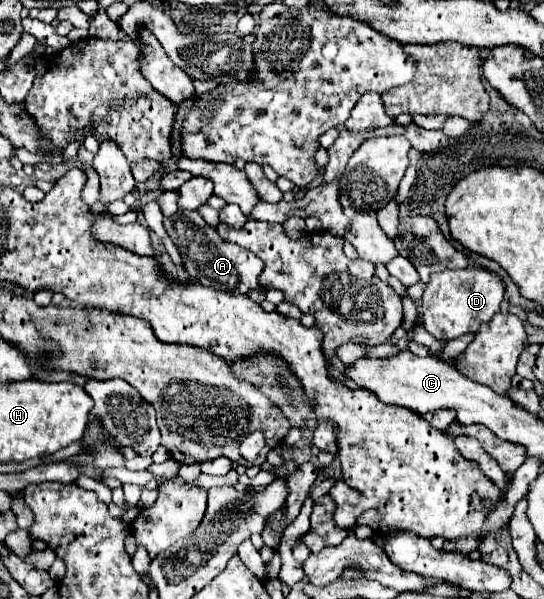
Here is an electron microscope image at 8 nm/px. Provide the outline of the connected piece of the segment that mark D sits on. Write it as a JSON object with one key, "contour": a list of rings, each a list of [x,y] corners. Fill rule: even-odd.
{"contour":[[[464,268],[464,270],[444,270],[432,274],[422,294],[424,304],[424,328],[436,340],[448,342],[464,334],[474,334],[482,322],[488,322],[498,310],[504,298],[504,284],[494,272],[486,268]]]}

